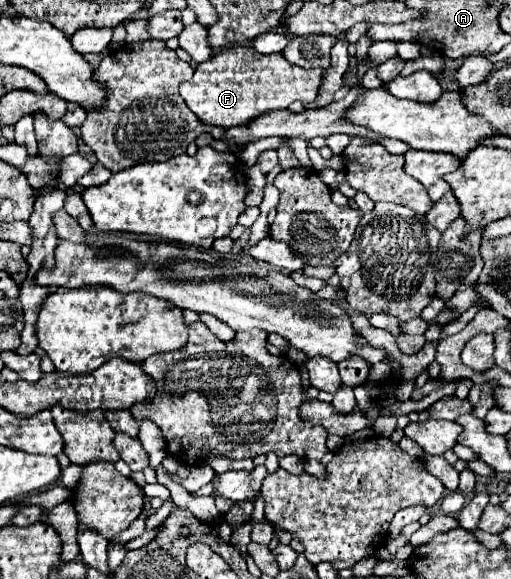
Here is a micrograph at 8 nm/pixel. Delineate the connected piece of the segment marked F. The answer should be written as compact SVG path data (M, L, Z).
M235 46L199 64L191 82L181 84L179 92L189 110L203 124L231 128L231 126L243 126L267 112L285 110L295 100L313 102L321 78L323 78L321 68L305 70L289 64L281 54L265 56L249 46Z

